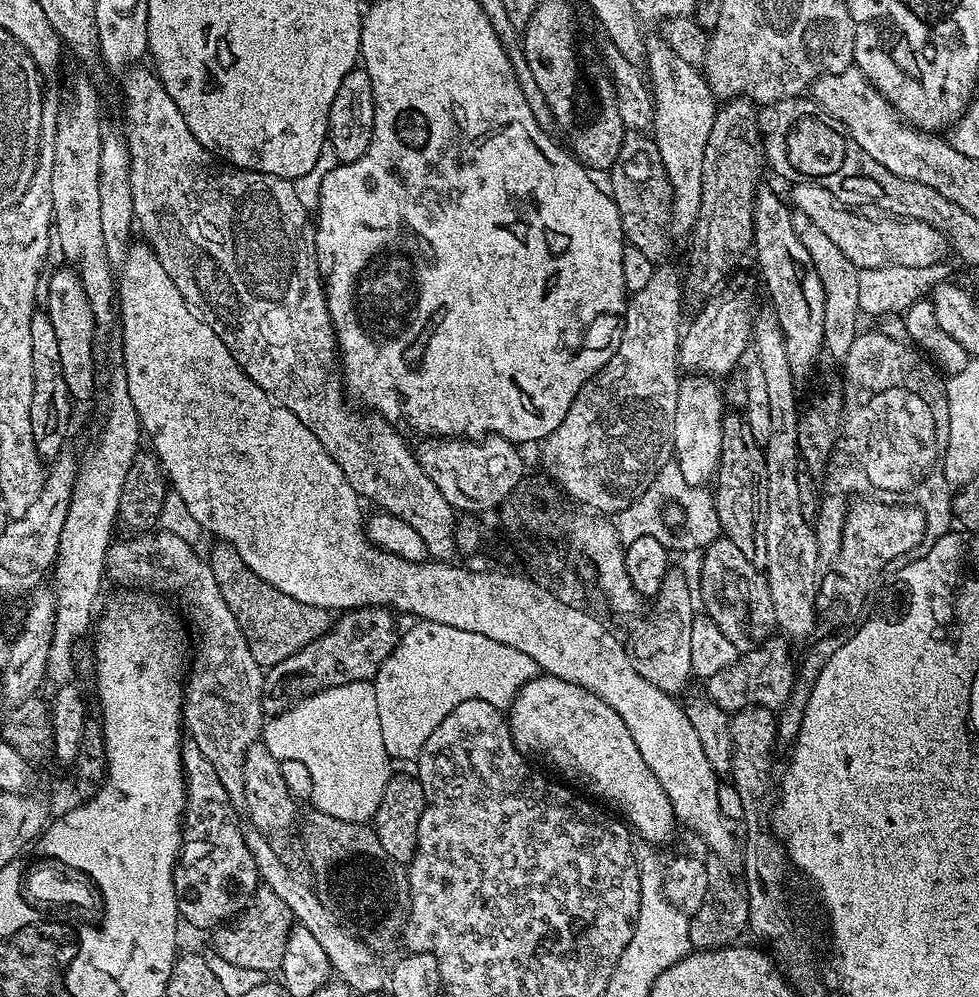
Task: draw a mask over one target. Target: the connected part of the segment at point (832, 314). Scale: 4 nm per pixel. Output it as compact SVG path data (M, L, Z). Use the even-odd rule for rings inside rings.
M798 211L791 213L794 233L801 240L806 251L810 254L810 259L814 264L814 270L818 272L821 278L822 290L828 288L828 311L825 312L825 334L824 348L827 355L843 358L850 349L850 344L861 331L860 318L862 319L862 311L859 306L859 271L850 262L850 258L846 258L846 254L842 254L842 250L838 250L838 246L834 246L834 242L830 242L830 238L826 238L826 234L822 234L822 230L818 230L818 226L814 226L814 222L810 222L810 218L806 218L806 214Z

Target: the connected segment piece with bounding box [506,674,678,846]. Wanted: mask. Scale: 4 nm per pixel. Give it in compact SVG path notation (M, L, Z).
M537 674L508 705L506 719L519 752L532 758L537 756L553 764L562 775L581 780L597 801L613 804L643 841L661 846L671 838L678 817L670 798L666 798L658 778L654 778L650 766L638 754L626 722L598 694L558 676Z

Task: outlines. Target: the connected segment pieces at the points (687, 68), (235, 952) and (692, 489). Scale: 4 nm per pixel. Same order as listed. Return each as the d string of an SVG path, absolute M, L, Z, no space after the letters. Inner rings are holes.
M649 39L646 44L646 70L650 72L647 70L655 103L650 132L658 146L658 154L662 154L664 177L672 187L671 227L681 228L688 234L700 217L702 154L706 154L706 141L714 127L718 100L697 65L686 62L686 58L674 54L668 44L656 40Z
M259 885L247 907L228 925L219 925L214 932L212 944L215 955L233 962L240 969L262 970L265 974L279 971L286 942L294 927L292 911L278 894L269 887Z
M674 462L665 464L664 468L656 475L656 479L651 483L651 486L626 510L613 515L612 525L620 543L625 546L634 542L637 538L654 537L674 552L676 550L680 552L701 551L707 548L710 542L719 539L721 535L715 506L715 495L703 485L686 482L682 477L680 468ZM665 502L674 502L686 511L684 514L684 528L680 532L674 533L668 528L661 513Z

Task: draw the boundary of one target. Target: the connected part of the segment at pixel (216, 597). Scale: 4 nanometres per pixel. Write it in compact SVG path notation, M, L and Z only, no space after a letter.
M149 530L139 534L132 534L127 537L129 540L117 539L108 545L108 557L104 563L106 569L106 576L109 581L113 580L116 584L128 584L124 586L138 586L134 584L141 584L144 588L157 588L160 592L173 592L174 595L180 596L182 603L188 607L188 616L192 619L192 624L196 627L196 632L200 635L200 649L196 652L196 673L192 677L187 677L186 691L182 696L182 722L192 737L190 737L191 743L198 746L198 750L202 750L202 754L212 766L214 770L218 770L218 778L222 781L222 786L233 802L243 801L244 787L242 786L242 770L244 769L244 763L246 762L246 750L251 744L257 743L261 739L264 731L264 725L266 723L266 715L264 716L264 684L266 685L266 672L261 668L258 662L254 662L254 654L250 654L250 646L246 646L246 638L242 634L242 630L238 626L238 622L234 618L234 614L230 614L230 606L226 606L226 598L222 598L222 590L218 590L218 582L215 581L214 573L211 570L209 561L199 556L195 551L197 550L193 545L190 545L178 538L177 535L168 533L163 530Z

